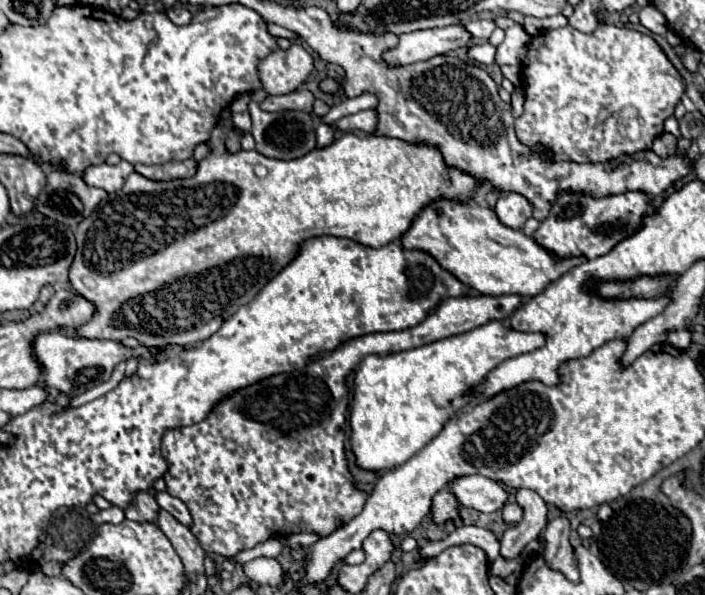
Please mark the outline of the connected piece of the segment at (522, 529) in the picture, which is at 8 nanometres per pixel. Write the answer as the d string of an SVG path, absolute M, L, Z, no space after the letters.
M518 489L516 503L524 509L524 519L510 527L500 541L500 555L506 559L518 557L526 543L538 539L548 521L548 505L538 493L530 489Z

